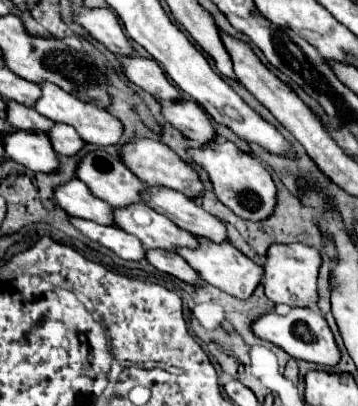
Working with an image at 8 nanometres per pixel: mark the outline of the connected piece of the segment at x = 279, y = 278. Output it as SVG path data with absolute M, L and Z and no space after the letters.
M273 244L265 256L263 288L271 302L289 306L313 306L317 302L317 272L321 266L321 254L305 244Z

